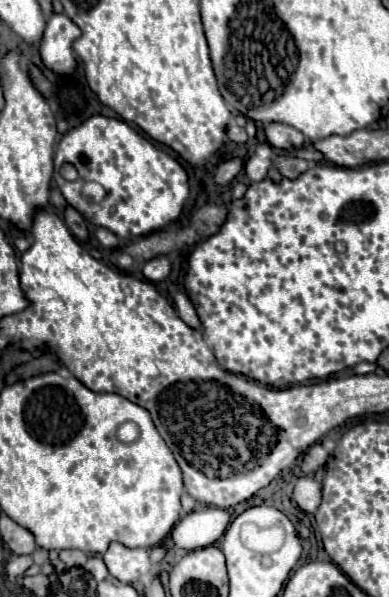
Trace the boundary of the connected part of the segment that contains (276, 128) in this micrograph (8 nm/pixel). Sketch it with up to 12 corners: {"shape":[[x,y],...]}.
{"shape":[[267,123],[265,137],[271,147],[299,149],[303,133],[285,123]]}

